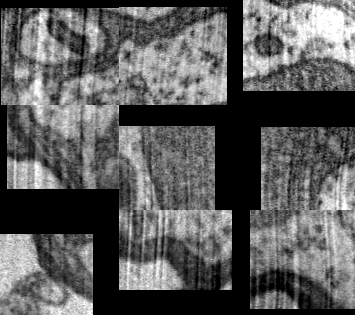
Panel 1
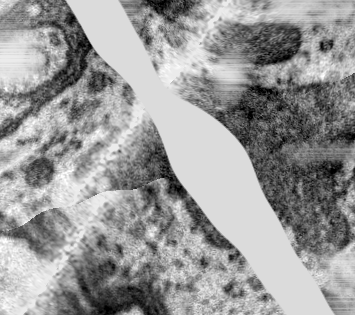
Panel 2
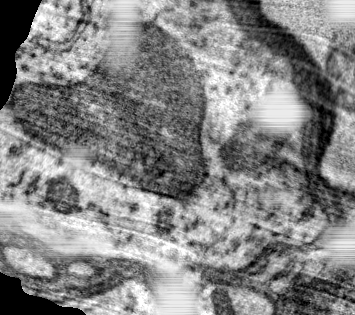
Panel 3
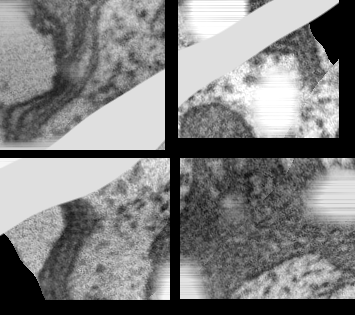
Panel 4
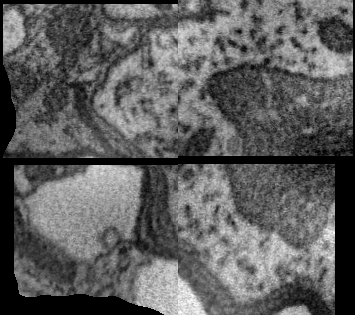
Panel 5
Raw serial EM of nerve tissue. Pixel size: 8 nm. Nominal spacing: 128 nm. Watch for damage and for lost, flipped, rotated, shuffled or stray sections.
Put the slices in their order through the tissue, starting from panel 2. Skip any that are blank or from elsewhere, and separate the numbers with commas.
2, 4, 5, 3, 1

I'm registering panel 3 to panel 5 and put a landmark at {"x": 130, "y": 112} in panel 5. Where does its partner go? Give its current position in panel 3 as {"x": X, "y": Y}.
{"x": 303, "y": 212}

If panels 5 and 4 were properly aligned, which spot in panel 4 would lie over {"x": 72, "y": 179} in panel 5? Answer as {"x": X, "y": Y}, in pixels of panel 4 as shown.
{"x": 32, "y": 22}

